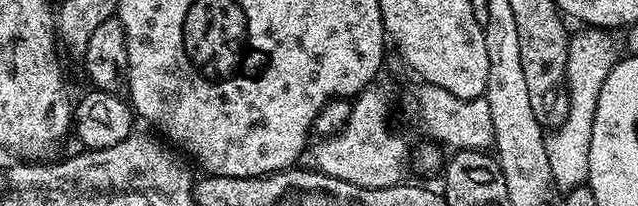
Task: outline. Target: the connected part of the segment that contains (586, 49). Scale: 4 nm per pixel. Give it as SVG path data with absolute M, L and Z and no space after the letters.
M581 29L569 40L565 86L569 93L569 112L563 122L546 138L545 148L551 161L551 173L558 188L582 186L589 178L589 142L599 89L611 73L619 55L613 52L613 43L601 29Z

